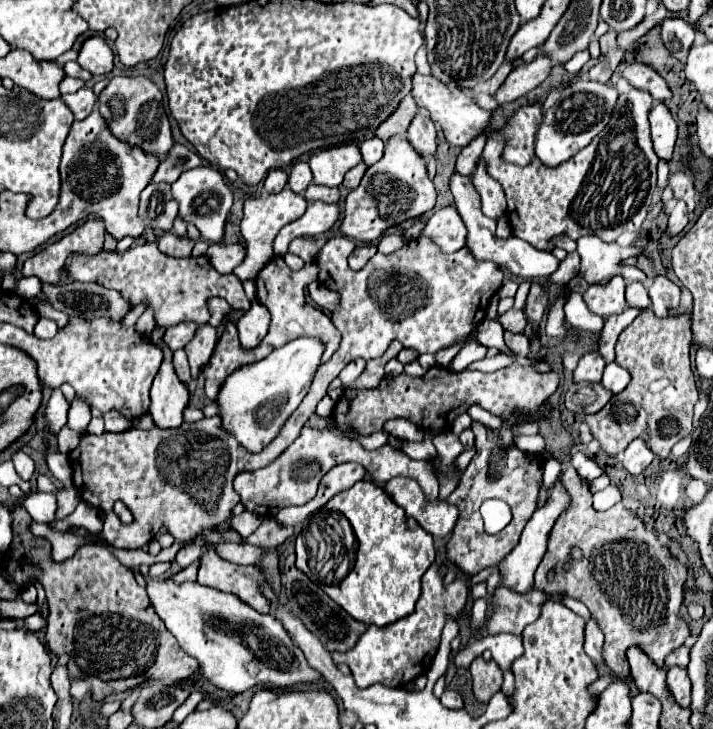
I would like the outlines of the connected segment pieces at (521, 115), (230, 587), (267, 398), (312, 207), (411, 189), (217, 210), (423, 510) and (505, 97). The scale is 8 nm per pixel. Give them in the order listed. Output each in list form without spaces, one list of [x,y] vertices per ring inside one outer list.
[[[524,106],[516,112],[516,116],[502,128],[504,138],[508,140],[506,152],[502,154],[506,162],[514,162],[526,166],[534,158],[534,134],[536,120],[542,116],[542,106]]]
[[[214,550],[204,552],[200,560],[202,566],[198,570],[198,582],[202,586],[236,594],[240,600],[250,604],[260,614],[270,612],[270,602],[258,592],[258,582],[262,580],[262,572],[258,566],[230,564],[216,556]]]
[[[296,338],[274,350],[264,360],[242,366],[234,374],[230,374],[216,400],[220,406],[224,428],[234,434],[236,440],[250,452],[260,452],[264,446],[268,446],[278,436],[282,424],[290,418],[290,414],[300,406],[302,398],[306,396],[314,380],[314,372],[322,364],[322,352],[322,340]]]
[[[310,202],[308,204],[308,210],[304,212],[302,218],[286,224],[276,240],[274,240],[274,254],[276,256],[284,256],[286,250],[288,250],[288,244],[294,240],[294,238],[300,238],[300,236],[318,236],[318,234],[324,234],[328,232],[336,220],[340,216],[340,206],[338,204],[326,204],[326,202]]]
[[[392,138],[384,156],[366,170],[360,186],[348,194],[340,230],[354,240],[376,242],[388,228],[432,210],[434,202],[436,190],[426,172],[426,158],[418,156],[406,138]]]
[[[200,166],[194,170],[186,170],[174,184],[172,184],[172,196],[180,204],[180,216],[186,222],[196,224],[202,238],[208,242],[220,242],[224,236],[224,224],[232,206],[232,192],[224,182],[224,176],[220,170],[212,166]]]
[[[396,476],[394,480],[386,482],[386,492],[406,510],[408,516],[416,518],[418,524],[434,536],[448,536],[458,522],[458,506],[440,498],[426,500],[420,484],[412,478]]]
[[[538,54],[538,58],[530,64],[518,64],[504,80],[504,84],[498,88],[496,100],[504,104],[524,96],[532,88],[540,86],[550,76],[552,68],[554,68],[554,60],[548,54]]]

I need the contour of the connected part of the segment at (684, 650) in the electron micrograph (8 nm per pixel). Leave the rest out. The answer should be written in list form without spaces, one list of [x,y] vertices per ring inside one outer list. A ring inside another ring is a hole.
[[[684,644],[680,648],[676,648],[674,652],[670,652],[670,656],[666,656],[666,666],[668,668],[672,668],[672,666],[686,668],[688,662],[690,662],[690,648],[684,646]]]

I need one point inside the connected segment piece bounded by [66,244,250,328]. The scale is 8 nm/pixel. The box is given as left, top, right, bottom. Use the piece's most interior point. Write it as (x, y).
(178, 289)

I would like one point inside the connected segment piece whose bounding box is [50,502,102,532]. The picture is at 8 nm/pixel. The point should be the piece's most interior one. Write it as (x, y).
(85, 515)

